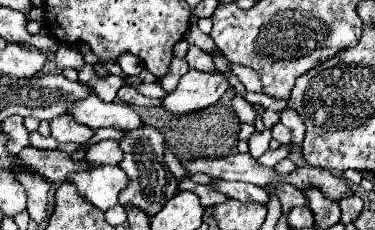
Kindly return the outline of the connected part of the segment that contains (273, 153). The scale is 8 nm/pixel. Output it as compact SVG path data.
M279 146L277 150L267 150L257 162L261 164L261 166L265 166L265 168L273 168L279 160L283 160L285 156L287 156L287 146Z

